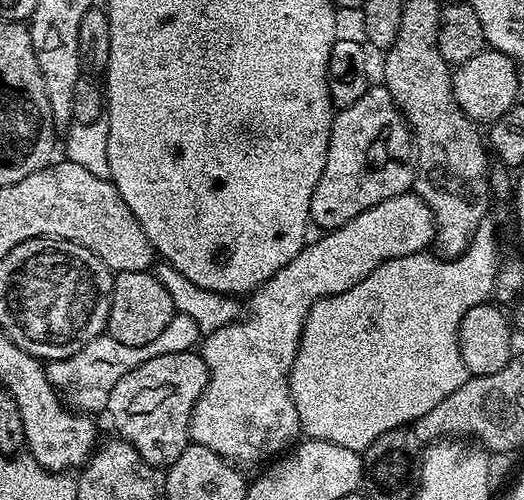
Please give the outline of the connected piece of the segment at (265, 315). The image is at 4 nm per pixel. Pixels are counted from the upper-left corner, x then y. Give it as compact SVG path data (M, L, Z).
M405 193L390 197L358 213L358 217L346 221L346 225L335 227L333 231L321 236L321 239L313 238L300 250L298 257L294 257L294 261L278 269L278 273L274 273L270 281L251 292L247 300L248 319L241 323L225 322L203 340L202 354L208 370L208 384L202 397L198 397L194 405L188 433L191 442L206 445L206 449L218 453L229 463L241 468L252 467L255 463L267 464L285 454L301 438L298 409L294 409L294 401L288 388L288 374L292 372L308 311L318 300L325 299L328 295L354 289L354 285L370 277L370 273L374 273L378 265L394 257L406 257L424 251L427 243L429 246L435 240L436 219L428 204L419 195Z

